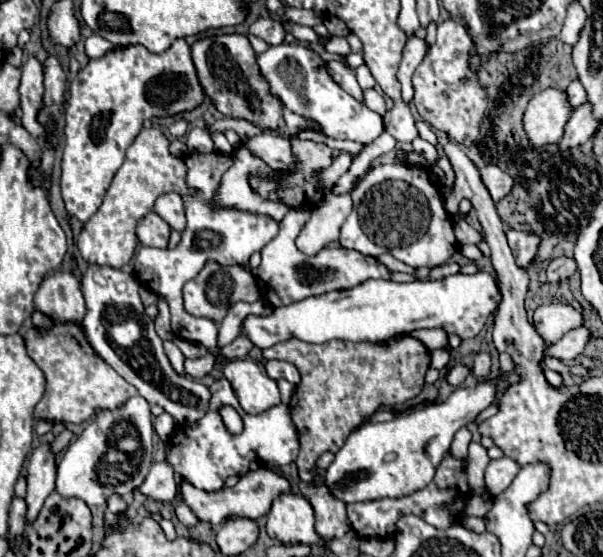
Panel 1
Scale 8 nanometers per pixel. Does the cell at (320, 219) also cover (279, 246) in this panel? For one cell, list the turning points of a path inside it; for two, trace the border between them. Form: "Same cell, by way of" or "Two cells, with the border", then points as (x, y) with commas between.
Two cells, with the border (312, 209), (311, 218), (301, 228), (295, 244), (307, 256), (315, 256), (316, 253), (327, 247)

